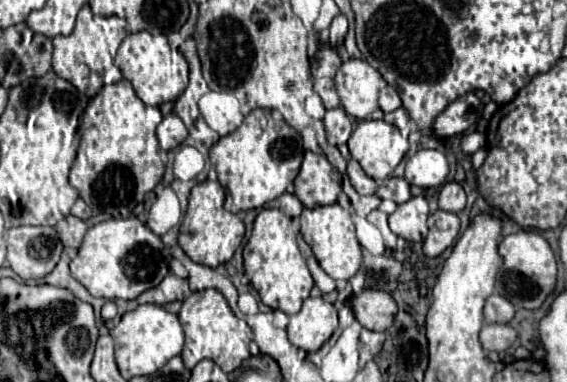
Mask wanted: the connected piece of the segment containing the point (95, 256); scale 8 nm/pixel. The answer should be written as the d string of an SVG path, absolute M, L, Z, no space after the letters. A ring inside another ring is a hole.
M137 217L107 219L89 227L77 257L71 261L71 275L93 297L137 299L169 275L171 261L171 249Z

